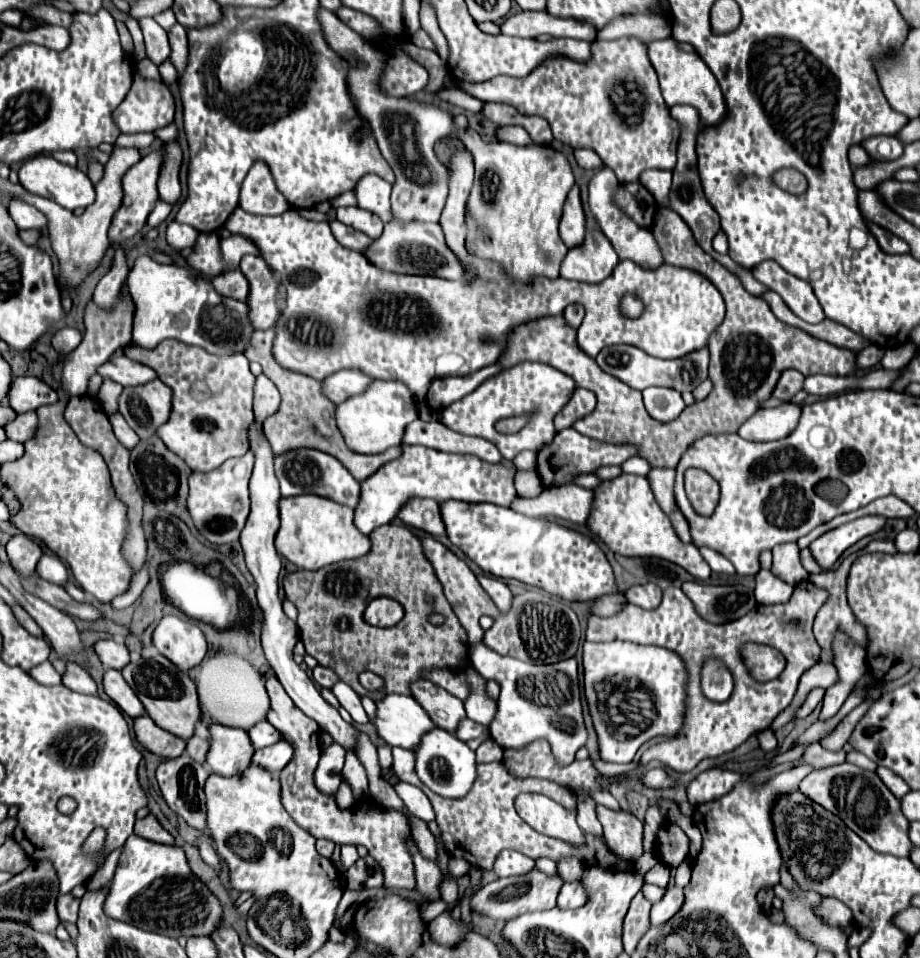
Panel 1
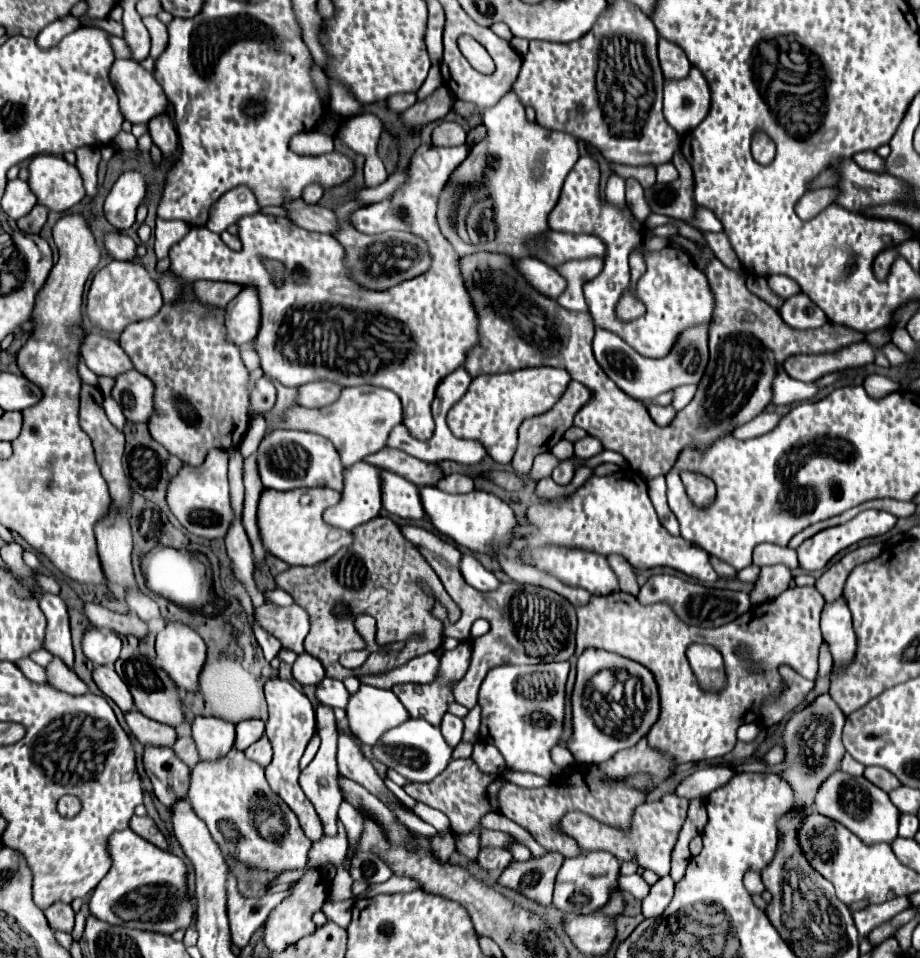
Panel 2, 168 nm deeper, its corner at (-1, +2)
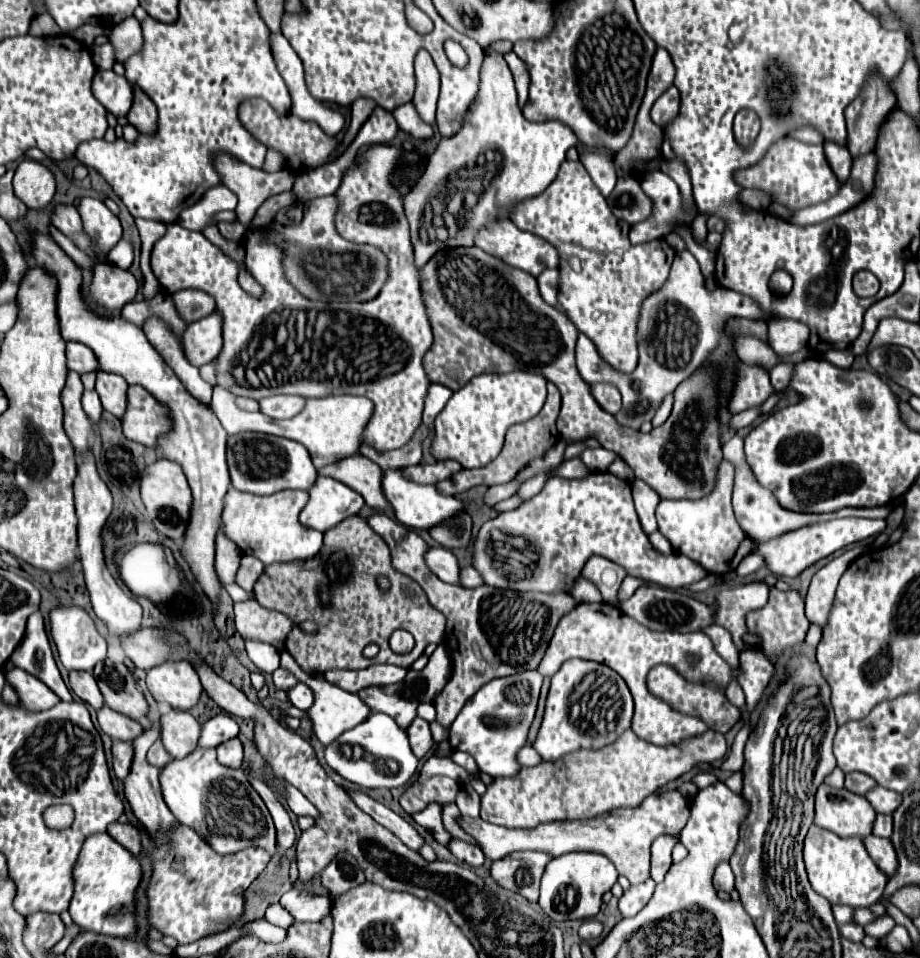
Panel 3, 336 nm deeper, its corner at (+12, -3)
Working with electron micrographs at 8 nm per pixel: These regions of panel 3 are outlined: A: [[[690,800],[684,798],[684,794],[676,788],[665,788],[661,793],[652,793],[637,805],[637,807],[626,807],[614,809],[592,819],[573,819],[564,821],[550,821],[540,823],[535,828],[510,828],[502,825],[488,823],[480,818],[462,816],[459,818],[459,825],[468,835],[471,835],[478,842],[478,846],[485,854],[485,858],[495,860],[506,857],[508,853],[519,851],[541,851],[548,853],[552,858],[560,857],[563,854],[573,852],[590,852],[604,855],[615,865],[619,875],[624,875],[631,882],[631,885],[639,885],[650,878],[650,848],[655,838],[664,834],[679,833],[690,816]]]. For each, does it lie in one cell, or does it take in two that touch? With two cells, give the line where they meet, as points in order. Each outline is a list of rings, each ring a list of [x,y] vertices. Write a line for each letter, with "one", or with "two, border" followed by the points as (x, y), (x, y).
A: one

